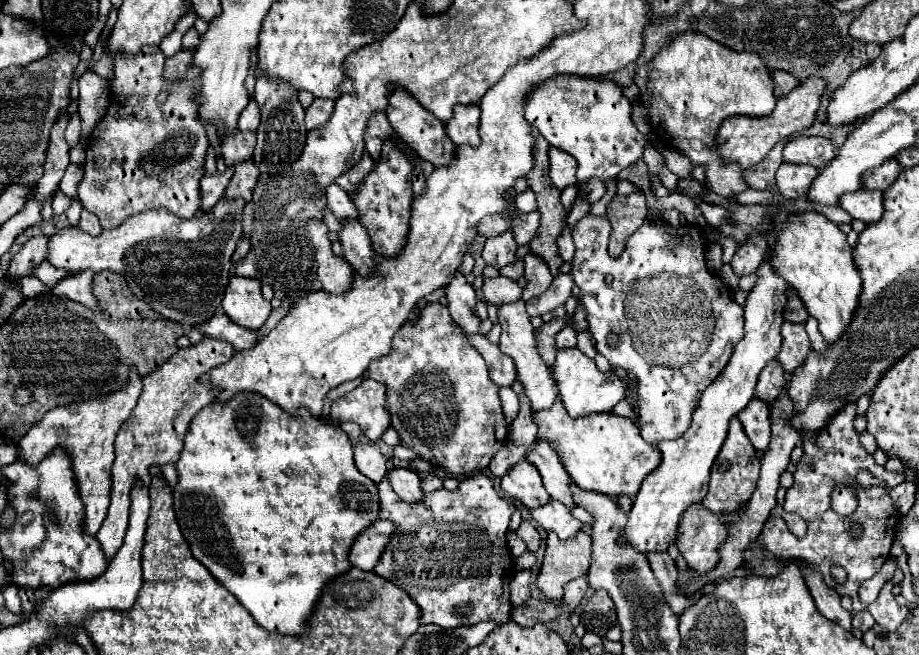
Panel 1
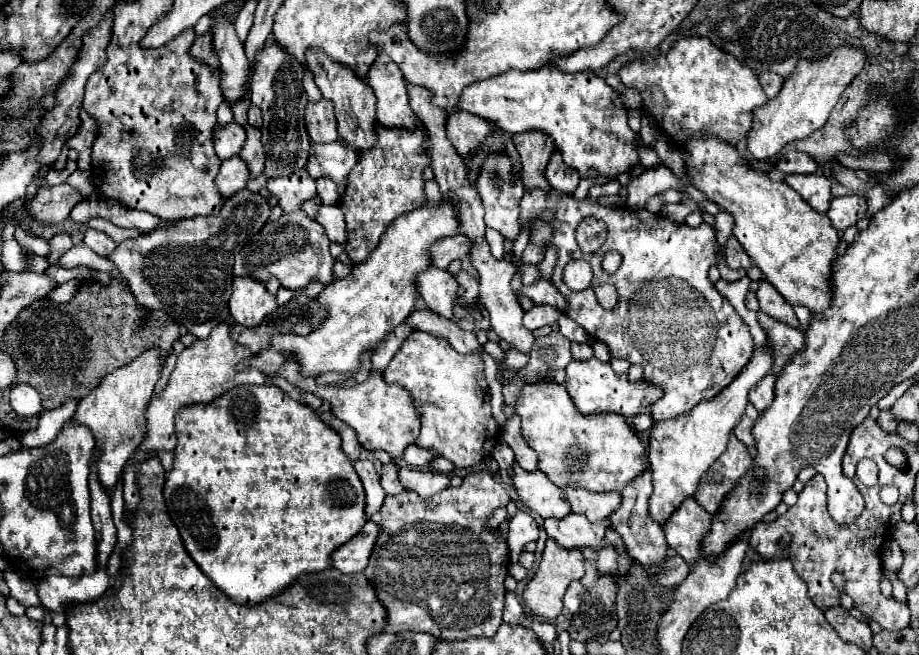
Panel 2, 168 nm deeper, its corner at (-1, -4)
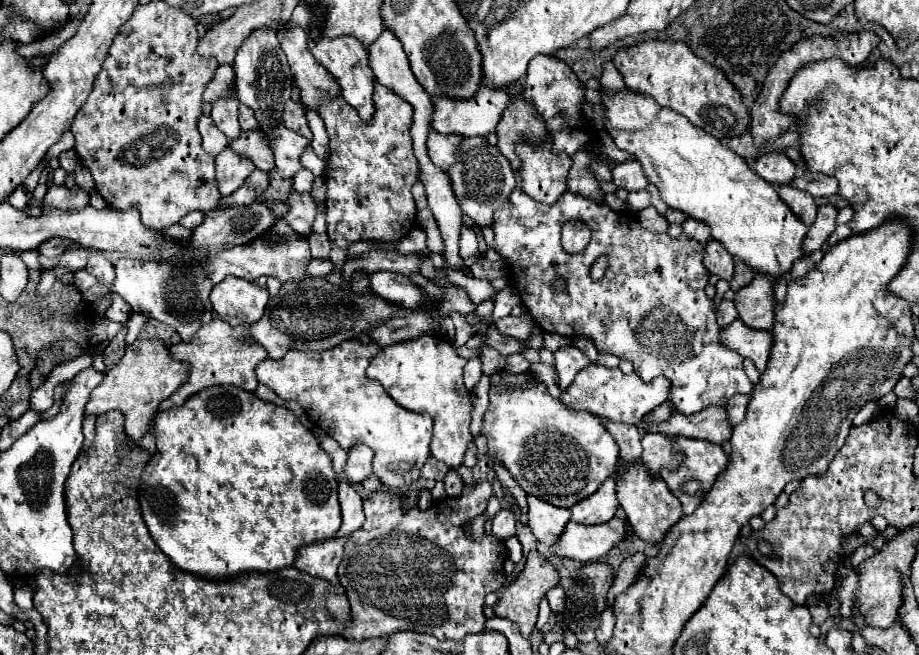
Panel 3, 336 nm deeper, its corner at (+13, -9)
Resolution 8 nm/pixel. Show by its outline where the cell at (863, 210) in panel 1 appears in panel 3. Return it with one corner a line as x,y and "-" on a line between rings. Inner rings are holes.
831,204
819,206
817,220
809,226
809,234
805,236
805,242
803,242
807,254
811,254
813,250
821,248
821,244
833,234
835,218
837,218
837,208
835,206
831,206

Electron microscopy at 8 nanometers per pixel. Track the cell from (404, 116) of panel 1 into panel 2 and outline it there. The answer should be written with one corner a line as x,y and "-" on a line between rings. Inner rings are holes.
383,53
377,55
375,63
367,71
365,81
371,85
377,97
377,121
383,127
405,127
423,129
421,121
409,107
409,97
405,89
405,77
399,67

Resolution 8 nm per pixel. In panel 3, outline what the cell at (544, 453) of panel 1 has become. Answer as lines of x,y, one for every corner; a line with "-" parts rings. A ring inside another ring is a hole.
607,478
605,486
597,490
597,494
591,494
589,498
573,504
569,508
571,522
577,524
603,524
609,522
615,516
617,508
617,496
615,496
615,480

